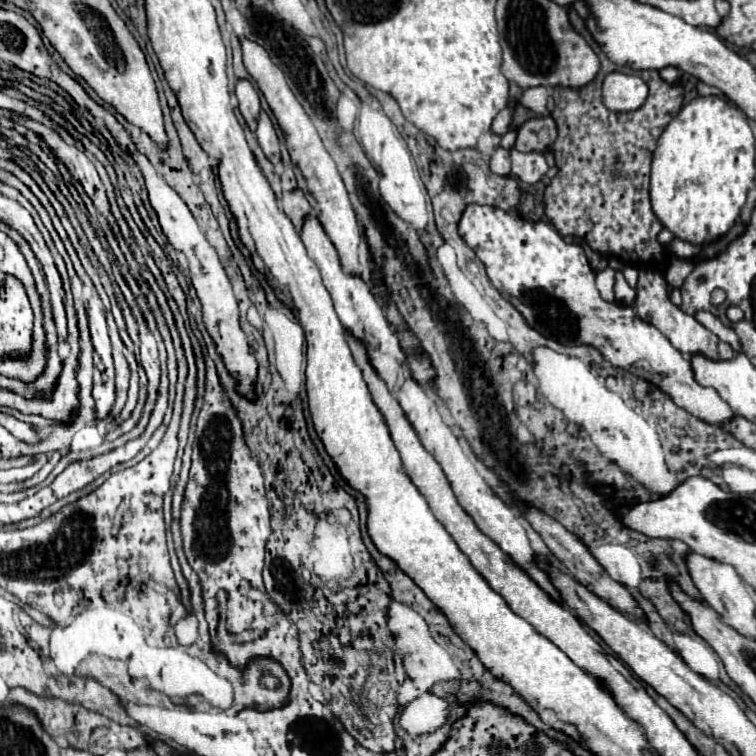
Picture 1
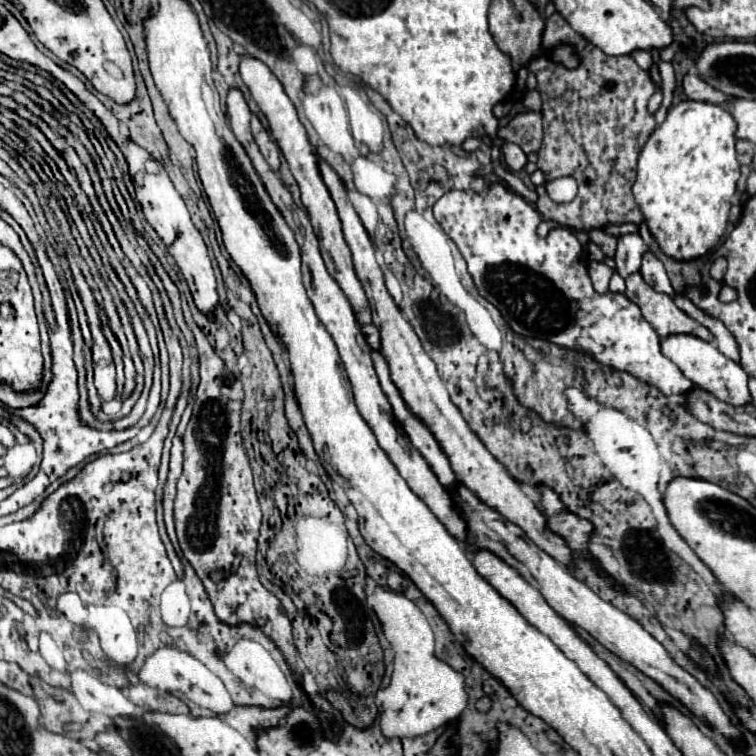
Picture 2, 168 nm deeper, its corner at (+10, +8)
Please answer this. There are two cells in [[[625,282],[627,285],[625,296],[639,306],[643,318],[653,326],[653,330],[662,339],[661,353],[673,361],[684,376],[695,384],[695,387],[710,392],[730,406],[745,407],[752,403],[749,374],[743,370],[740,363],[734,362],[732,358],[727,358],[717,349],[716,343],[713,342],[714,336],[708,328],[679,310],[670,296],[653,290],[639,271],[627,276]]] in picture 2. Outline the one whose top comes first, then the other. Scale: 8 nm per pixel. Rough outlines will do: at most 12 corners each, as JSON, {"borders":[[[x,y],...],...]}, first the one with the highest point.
{"borders":[[[639,271],[627,276],[625,296],[661,339],[691,334],[714,341],[708,328],[653,290]],[[691,334],[661,340],[661,353],[695,387],[730,406],[753,401],[749,374],[716,343]]]}

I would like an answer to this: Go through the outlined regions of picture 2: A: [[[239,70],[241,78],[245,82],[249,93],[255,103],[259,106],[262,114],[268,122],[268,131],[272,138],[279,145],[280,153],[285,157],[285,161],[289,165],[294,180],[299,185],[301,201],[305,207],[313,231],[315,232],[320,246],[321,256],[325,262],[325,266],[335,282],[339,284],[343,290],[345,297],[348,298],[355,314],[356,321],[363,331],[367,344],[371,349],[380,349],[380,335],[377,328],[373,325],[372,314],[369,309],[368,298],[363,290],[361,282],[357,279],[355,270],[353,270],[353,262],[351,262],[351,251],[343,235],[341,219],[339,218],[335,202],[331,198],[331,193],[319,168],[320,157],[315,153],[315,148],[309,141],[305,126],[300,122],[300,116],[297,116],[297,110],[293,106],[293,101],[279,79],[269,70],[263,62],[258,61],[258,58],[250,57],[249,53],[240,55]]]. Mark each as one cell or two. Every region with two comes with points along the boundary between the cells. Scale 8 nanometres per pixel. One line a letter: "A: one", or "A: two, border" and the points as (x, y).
A: one

